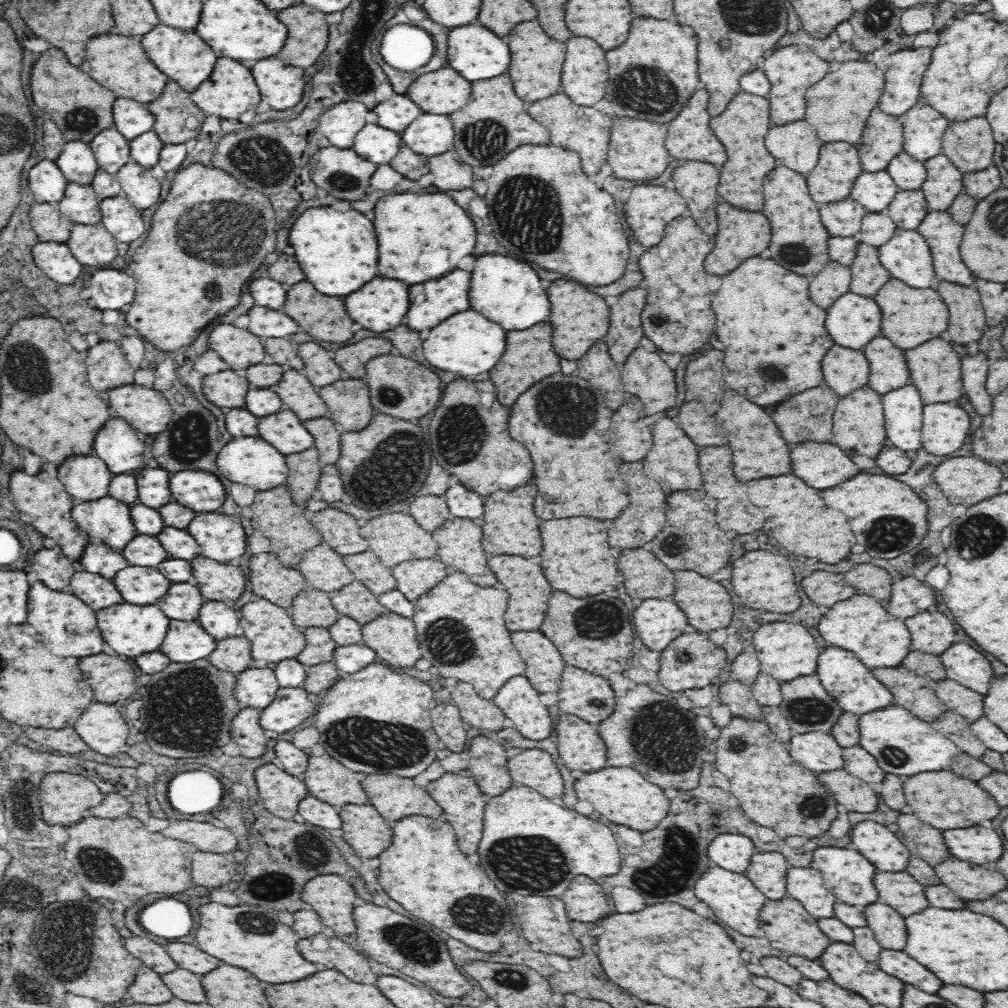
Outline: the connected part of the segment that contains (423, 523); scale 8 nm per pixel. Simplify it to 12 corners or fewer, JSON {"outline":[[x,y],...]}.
{"outline":[[446,495],[411,500],[409,515],[429,533],[454,516]]}

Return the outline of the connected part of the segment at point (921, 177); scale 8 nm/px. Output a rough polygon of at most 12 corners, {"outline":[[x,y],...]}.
{"outline":[[904,150],[889,162],[900,191],[918,190],[927,178],[923,161]]}

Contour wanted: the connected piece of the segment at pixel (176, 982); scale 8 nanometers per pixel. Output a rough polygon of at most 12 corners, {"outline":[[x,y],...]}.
{"outline":[[178,967],[164,982],[182,1000],[206,1000],[202,978]]}

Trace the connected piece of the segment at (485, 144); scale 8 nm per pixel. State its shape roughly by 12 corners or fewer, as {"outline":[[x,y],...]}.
{"outline":[[509,74],[472,82],[450,118],[456,152],[492,166],[522,144],[548,145]]}

